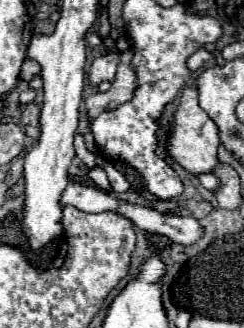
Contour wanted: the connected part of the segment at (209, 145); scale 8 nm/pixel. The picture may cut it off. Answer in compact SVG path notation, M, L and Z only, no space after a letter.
M185 87L185 91L181 93L179 109L175 111L173 133L169 135L169 155L175 157L175 161L179 161L181 167L187 169L193 175L211 173L219 165L217 147L221 145L221 141L217 141L217 137L219 137L217 131L219 129L217 129L215 121L199 107L197 95L199 95L197 87Z

